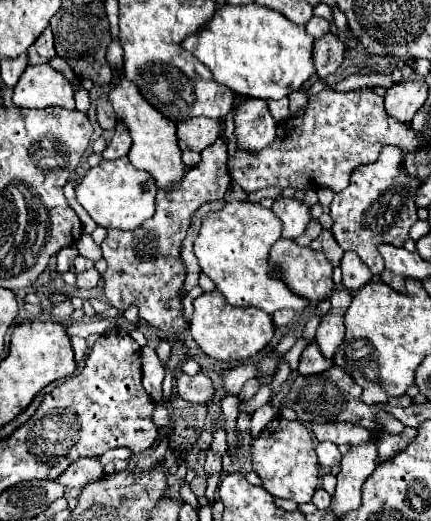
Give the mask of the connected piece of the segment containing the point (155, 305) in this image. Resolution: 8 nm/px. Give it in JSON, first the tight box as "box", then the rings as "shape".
{"box":[101,137,229,333],"shape":[[[221,137],[201,151],[201,163],[187,171],[179,191],[171,195],[157,191],[157,209],[151,219],[143,221],[135,231],[109,231],[107,239],[101,243],[103,257],[107,259],[107,271],[101,277],[105,281],[105,297],[115,309],[125,311],[129,305],[137,305],[141,319],[159,327],[163,333],[185,331],[187,321],[181,315],[181,287],[185,279],[185,267],[179,259],[181,241],[187,235],[193,213],[203,203],[223,199],[229,183],[227,141]]]}

